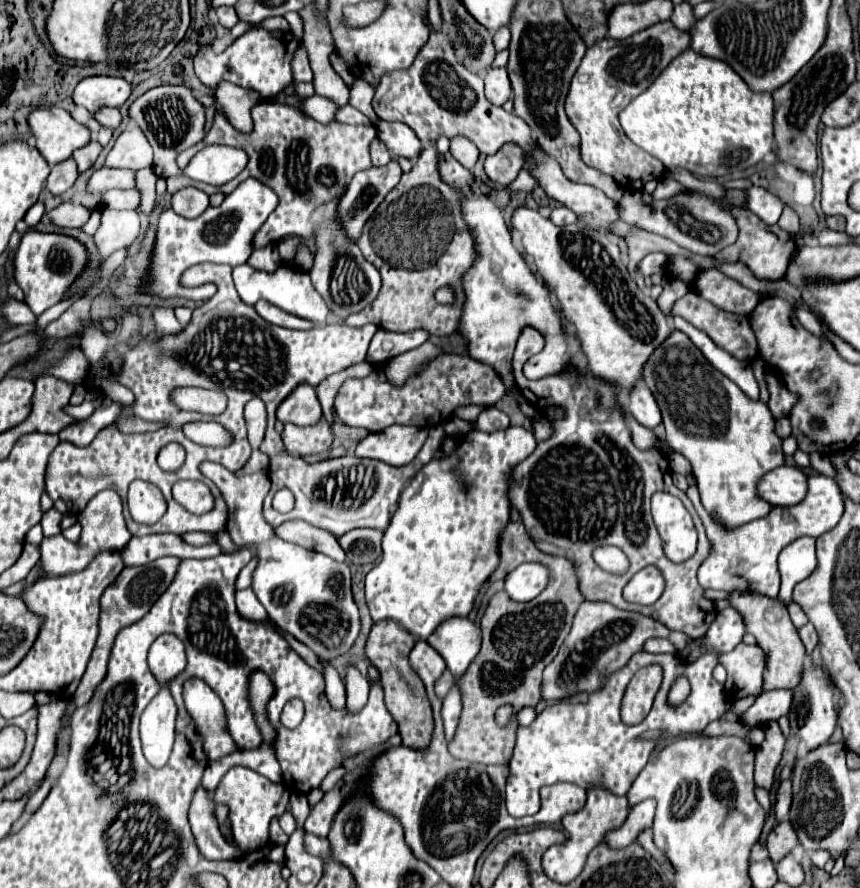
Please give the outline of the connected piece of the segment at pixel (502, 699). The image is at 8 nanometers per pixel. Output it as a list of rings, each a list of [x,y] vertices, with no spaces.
[[[521,521],[517,523],[509,523],[499,537],[499,557],[501,563],[503,561],[537,561],[541,565],[545,565],[549,569],[549,583],[547,587],[541,591],[539,597],[535,597],[529,603],[515,603],[507,597],[506,592],[499,592],[491,599],[489,605],[481,617],[481,633],[483,633],[483,645],[479,655],[471,661],[469,669],[461,675],[461,677],[453,677],[449,669],[445,669],[445,673],[435,681],[435,693],[437,697],[445,697],[449,693],[449,689],[453,685],[459,687],[461,691],[461,703],[463,703],[463,711],[461,711],[461,723],[457,727],[455,739],[449,743],[449,751],[453,757],[457,759],[465,759],[471,763],[483,763],[483,765],[505,765],[511,759],[513,753],[513,745],[515,745],[515,737],[513,737],[513,729],[517,729],[517,719],[513,715],[513,721],[509,721],[509,725],[499,727],[495,723],[495,713],[501,705],[513,705],[513,709],[523,709],[529,705],[537,705],[539,697],[541,697],[541,675],[543,669],[553,661],[553,657],[557,655],[561,643],[565,641],[569,629],[571,629],[571,621],[575,611],[579,609],[579,605],[583,603],[583,595],[579,593],[577,587],[577,575],[575,575],[575,567],[571,561],[563,559],[563,557],[553,557],[553,555],[545,555],[541,553],[535,543],[531,541],[531,537],[527,535],[525,527]]]

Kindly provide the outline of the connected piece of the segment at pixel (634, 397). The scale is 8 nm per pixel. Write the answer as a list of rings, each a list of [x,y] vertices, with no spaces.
[[[637,385],[629,395],[629,407],[631,415],[645,427],[655,429],[661,423],[661,411],[655,403],[653,393],[645,385]]]

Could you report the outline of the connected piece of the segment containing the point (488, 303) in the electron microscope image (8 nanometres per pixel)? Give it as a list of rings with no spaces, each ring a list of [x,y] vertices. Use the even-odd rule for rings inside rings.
[[[439,153],[437,169],[439,169],[441,181],[445,181],[447,185],[453,185],[453,189],[461,193],[463,219],[467,221],[469,233],[473,233],[473,241],[477,247],[477,261],[473,269],[469,269],[469,273],[465,273],[463,277],[465,309],[463,309],[461,325],[459,325],[461,337],[467,337],[469,357],[477,361],[485,361],[487,365],[493,365],[493,369],[501,373],[501,381],[505,381],[507,391],[513,391],[515,389],[515,377],[511,367],[513,349],[515,349],[517,337],[521,335],[521,329],[533,327],[541,331],[541,335],[545,337],[545,347],[525,363],[523,373],[528,379],[565,373],[571,367],[575,367],[573,359],[563,359],[563,355],[569,353],[567,333],[561,325],[561,317],[557,309],[551,303],[549,289],[541,279],[535,277],[535,273],[527,267],[523,255],[513,247],[511,233],[507,229],[501,209],[487,195],[481,193],[471,171],[465,169],[459,161],[455,161],[451,153]]]

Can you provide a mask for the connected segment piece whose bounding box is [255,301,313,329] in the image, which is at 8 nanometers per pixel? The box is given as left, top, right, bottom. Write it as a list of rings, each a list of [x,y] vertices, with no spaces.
[[[259,301],[255,305],[257,313],[267,321],[267,323],[273,323],[273,325],[279,325],[279,327],[287,327],[287,329],[307,329],[307,327],[313,327],[311,321],[307,319],[301,319],[301,317],[295,317],[275,305],[271,305],[269,301]]]

